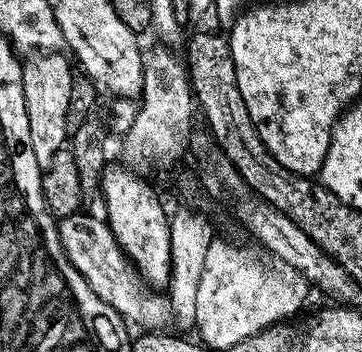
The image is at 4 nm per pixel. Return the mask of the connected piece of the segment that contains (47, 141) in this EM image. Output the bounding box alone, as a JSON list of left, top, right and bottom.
[23,51,74,170]

